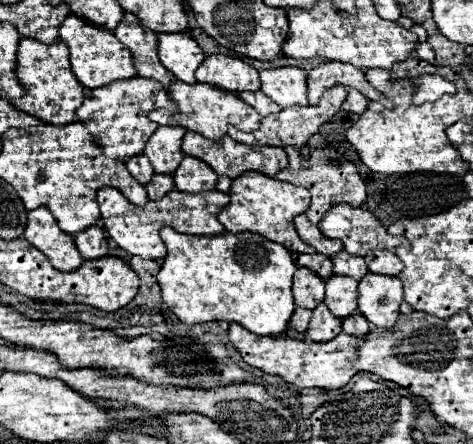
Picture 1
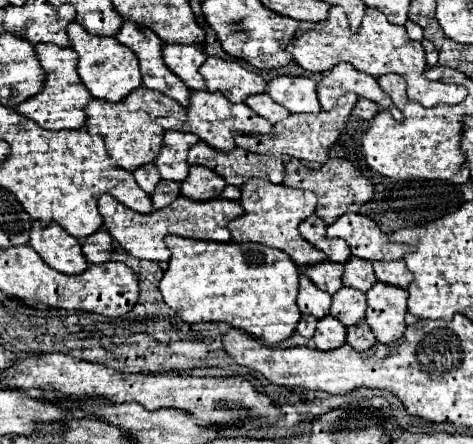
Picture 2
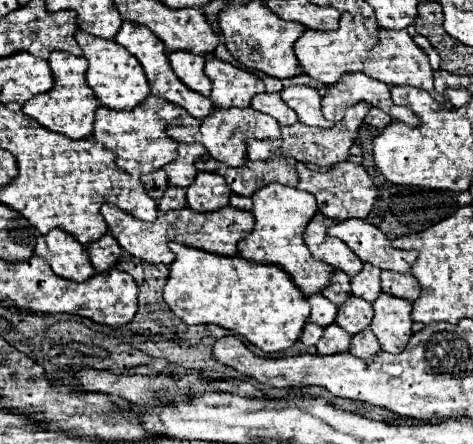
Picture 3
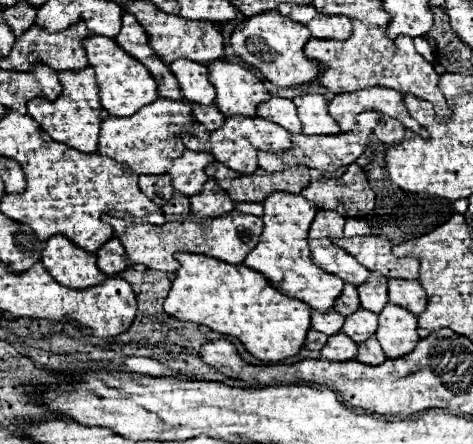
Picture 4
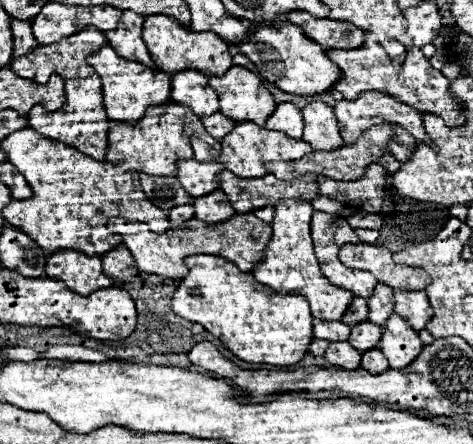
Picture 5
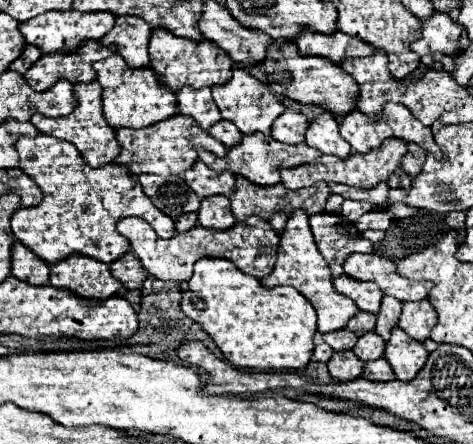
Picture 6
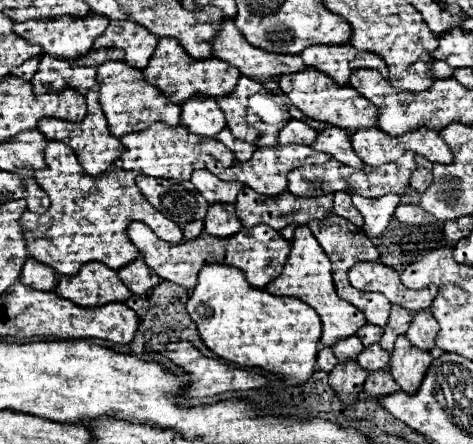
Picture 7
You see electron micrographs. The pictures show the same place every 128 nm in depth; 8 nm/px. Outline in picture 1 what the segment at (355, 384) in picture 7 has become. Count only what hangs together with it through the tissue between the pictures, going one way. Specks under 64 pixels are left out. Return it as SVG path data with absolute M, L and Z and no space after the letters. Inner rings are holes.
M320 302L314 310L312 310L312 318L306 330L306 336L314 342L328 342L334 336L338 336L342 332L342 322L340 318L332 316L332 312Z

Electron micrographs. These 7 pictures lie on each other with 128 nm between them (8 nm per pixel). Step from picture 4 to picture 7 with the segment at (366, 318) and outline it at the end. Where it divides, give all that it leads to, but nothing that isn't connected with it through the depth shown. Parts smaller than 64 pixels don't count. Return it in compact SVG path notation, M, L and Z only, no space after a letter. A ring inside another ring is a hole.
M372 344L372 348L366 346L356 360L358 360L358 364L362 368L366 368L368 372L372 372L372 370L380 370L380 368L386 368L388 366L390 352L384 352L378 344Z

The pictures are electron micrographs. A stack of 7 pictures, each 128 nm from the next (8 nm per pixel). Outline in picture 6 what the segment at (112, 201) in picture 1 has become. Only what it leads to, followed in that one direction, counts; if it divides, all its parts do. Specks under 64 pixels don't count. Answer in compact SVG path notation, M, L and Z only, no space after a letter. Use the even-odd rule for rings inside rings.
M122 218L116 224L116 230L130 240L130 250L140 258L142 266L160 280L174 280L174 282L186 282L192 276L192 266L196 260L204 256L214 258L226 258L232 260L244 274L254 278L264 278L272 272L276 262L276 250L278 250L278 232L262 218L250 218L246 222L238 222L232 228L224 232L216 232L210 228L194 226L188 232L178 232L176 236L164 240L160 238L148 222L140 218Z

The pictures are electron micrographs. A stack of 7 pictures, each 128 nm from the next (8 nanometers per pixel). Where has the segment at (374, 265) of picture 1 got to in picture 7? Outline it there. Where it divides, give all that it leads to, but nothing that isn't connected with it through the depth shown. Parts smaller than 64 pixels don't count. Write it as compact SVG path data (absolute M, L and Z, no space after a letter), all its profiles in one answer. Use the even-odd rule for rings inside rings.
M428 310L428 312L412 314L412 324L404 336L420 350L430 350L434 346L436 334L438 334L438 322Z

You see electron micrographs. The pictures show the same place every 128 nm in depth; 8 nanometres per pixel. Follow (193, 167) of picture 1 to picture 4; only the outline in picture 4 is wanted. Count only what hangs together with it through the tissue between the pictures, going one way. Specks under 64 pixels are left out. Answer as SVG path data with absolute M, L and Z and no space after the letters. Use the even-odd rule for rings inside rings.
M208 178L202 192L190 196L192 214L200 218L212 218L212 216L224 216L234 208L234 202L230 196L216 184L216 180Z

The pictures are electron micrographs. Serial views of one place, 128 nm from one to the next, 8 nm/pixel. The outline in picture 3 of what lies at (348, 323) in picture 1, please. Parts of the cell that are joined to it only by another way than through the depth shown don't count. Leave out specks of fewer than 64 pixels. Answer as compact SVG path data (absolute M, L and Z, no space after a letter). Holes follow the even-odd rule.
M366 328L364 332L358 332L356 336L352 336L350 342L350 354L358 356L358 358L370 358L372 354L376 354L380 350L380 344L376 340L376 336L372 334L370 328Z

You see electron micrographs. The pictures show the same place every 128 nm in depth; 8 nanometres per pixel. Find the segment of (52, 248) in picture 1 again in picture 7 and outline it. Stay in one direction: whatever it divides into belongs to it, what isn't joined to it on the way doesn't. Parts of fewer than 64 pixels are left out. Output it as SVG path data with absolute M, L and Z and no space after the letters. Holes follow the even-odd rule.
M102 262L84 264L76 276L60 276L56 294L78 306L102 306L130 298L130 290L122 284L118 272Z

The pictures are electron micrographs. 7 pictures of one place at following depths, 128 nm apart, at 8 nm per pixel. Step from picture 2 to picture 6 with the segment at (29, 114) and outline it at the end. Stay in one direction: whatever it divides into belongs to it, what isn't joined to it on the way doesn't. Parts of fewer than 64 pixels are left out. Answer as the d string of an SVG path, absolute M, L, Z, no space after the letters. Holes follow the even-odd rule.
M92 80L88 84L74 84L74 96L76 96L76 108L68 116L62 116L62 118L46 118L46 116L36 114L36 116L30 118L30 122L42 134L48 134L48 136L54 136L54 138L72 142L78 148L78 152L84 156L84 160L90 166L94 166L94 168L104 166L108 162L114 162L114 158L120 152L120 146L116 142L114 130L104 120L102 104L100 104L100 84L98 84L98 80Z

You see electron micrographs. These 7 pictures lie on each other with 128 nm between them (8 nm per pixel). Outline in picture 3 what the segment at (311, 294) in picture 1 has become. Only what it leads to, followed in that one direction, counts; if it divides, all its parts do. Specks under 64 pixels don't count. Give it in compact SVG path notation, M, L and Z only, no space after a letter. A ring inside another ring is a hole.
M316 294L316 296L308 296L308 302L312 306L310 322L314 322L318 326L328 326L334 322L338 308L328 298L324 298L322 294Z

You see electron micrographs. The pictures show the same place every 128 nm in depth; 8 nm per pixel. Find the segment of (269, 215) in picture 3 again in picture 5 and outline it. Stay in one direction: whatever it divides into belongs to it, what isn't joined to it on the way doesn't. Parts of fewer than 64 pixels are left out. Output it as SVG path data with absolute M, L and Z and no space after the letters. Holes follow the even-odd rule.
M280 200L274 206L274 220L272 220L272 240L264 250L264 258L256 262L252 276L274 288L276 292L296 292L310 302L310 310L314 318L320 320L340 320L344 310L352 300L352 292L340 290L326 276L320 272L318 260L314 256L312 238L310 238L310 220L312 220L312 204L306 200Z

